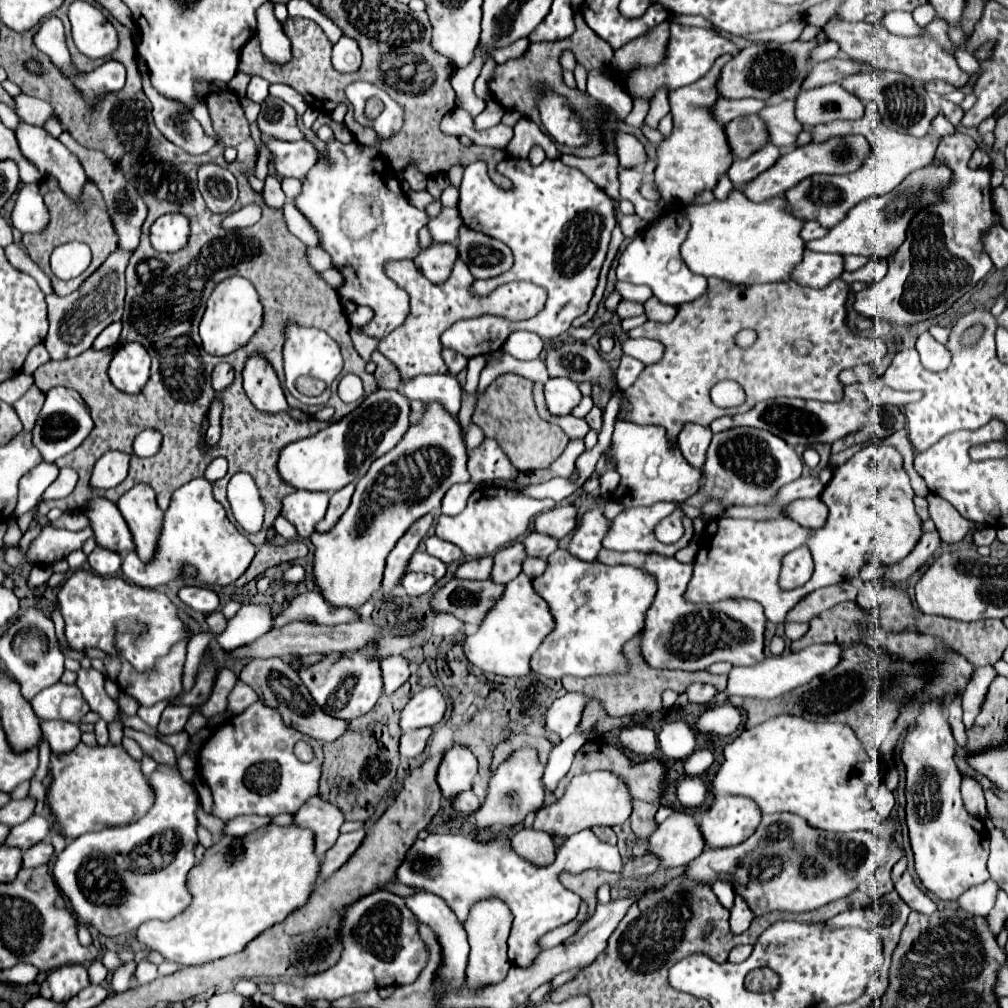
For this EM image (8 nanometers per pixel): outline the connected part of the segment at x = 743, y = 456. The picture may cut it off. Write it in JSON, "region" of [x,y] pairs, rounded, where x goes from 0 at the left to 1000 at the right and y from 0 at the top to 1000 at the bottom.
{"region":[[[730,425],[706,433],[702,444],[702,458],[698,460],[700,478],[692,490],[688,490],[683,502],[696,502],[700,494],[716,496],[720,502],[748,502],[760,500],[772,488],[774,482],[794,474],[796,456],[776,435],[752,427],[752,425]]]}

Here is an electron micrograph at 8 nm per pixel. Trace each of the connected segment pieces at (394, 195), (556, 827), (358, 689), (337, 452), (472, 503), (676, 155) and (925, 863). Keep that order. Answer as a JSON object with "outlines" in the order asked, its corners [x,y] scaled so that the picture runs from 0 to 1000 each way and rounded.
{"outlines":[[[[331,138],[325,149],[322,152],[315,150],[315,154],[315,163],[308,169],[300,183],[300,192],[292,202],[310,222],[313,222],[319,232],[319,246],[329,254],[331,266],[341,274],[341,280],[335,286],[337,294],[371,308],[371,315],[361,323],[361,329],[381,335],[401,321],[407,308],[405,290],[383,274],[381,264],[387,258],[411,258],[417,252],[415,230],[427,216],[421,208],[411,206],[405,200],[389,165],[379,161],[379,157],[371,157],[365,145],[357,145],[352,139],[337,143]]],[[[593,764],[593,766],[583,766],[583,768],[575,768],[575,770],[567,772],[565,780],[562,782],[562,786],[556,794],[534,804],[530,821],[540,823],[544,827],[567,829],[579,821],[587,821],[591,817],[595,817],[595,819],[617,817],[625,812],[625,808],[627,808],[627,788],[623,784],[623,778],[609,766]]],[[[367,639],[365,643],[351,647],[347,651],[337,651],[337,649],[325,649],[323,655],[300,663],[298,673],[308,685],[310,692],[313,694],[315,700],[319,700],[325,708],[341,714],[351,714],[373,698],[373,694],[379,688],[379,677],[377,677],[377,661],[373,655],[369,655],[369,649],[373,645],[373,639]]],[[[375,387],[339,417],[284,442],[276,456],[278,472],[282,478],[294,482],[296,486],[333,488],[353,474],[357,476],[373,454],[387,448],[399,437],[405,423],[407,397],[395,387]]],[[[490,482],[490,484],[472,484],[470,490],[464,494],[464,502],[454,512],[437,512],[433,520],[433,532],[452,540],[460,552],[476,554],[484,550],[492,550],[496,544],[510,538],[514,532],[518,532],[528,514],[534,510],[548,506],[552,502],[550,496],[532,496],[528,492],[522,492],[518,488]]],[[[722,54],[714,56],[698,77],[663,93],[665,113],[669,115],[669,129],[653,145],[651,185],[657,192],[657,198],[653,200],[655,206],[659,206],[661,202],[667,202],[669,198],[683,202],[688,198],[688,194],[694,188],[706,188],[710,185],[712,177],[716,173],[720,173],[728,161],[728,153],[724,149],[724,143],[722,143],[722,137],[718,131],[718,123],[714,123],[706,113],[706,103],[714,95],[710,83],[714,79],[716,65],[722,60],[724,60]]],[[[915,698],[911,718],[901,724],[895,742],[895,754],[899,758],[899,817],[903,821],[909,867],[915,877],[931,891],[950,893],[954,903],[976,909],[984,903],[992,879],[980,873],[980,823],[954,798],[954,770],[946,748],[948,734],[938,716],[937,702],[931,698]]]]}

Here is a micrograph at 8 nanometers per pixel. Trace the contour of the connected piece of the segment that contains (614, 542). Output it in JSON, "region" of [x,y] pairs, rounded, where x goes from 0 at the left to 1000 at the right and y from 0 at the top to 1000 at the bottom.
{"region":[[[651,498],[643,504],[623,504],[617,510],[613,510],[607,516],[607,526],[603,528],[603,534],[599,534],[599,544],[603,546],[611,546],[611,548],[623,548],[623,546],[637,546],[637,548],[653,548],[659,552],[669,552],[675,544],[683,542],[683,538],[687,536],[688,531],[688,516],[680,512],[678,514],[679,532],[669,538],[669,540],[657,540],[651,536],[649,532],[649,524],[655,516],[659,516],[661,512],[665,512],[671,506],[671,502],[667,502],[667,498]]]}

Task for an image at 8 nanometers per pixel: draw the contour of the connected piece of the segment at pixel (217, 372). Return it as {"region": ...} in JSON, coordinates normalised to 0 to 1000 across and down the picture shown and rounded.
{"region":[[[220,359],[220,361],[216,361],[212,365],[212,369],[210,369],[210,383],[212,383],[214,389],[222,389],[230,381],[230,377],[232,377],[232,367],[230,367],[228,361]]]}

